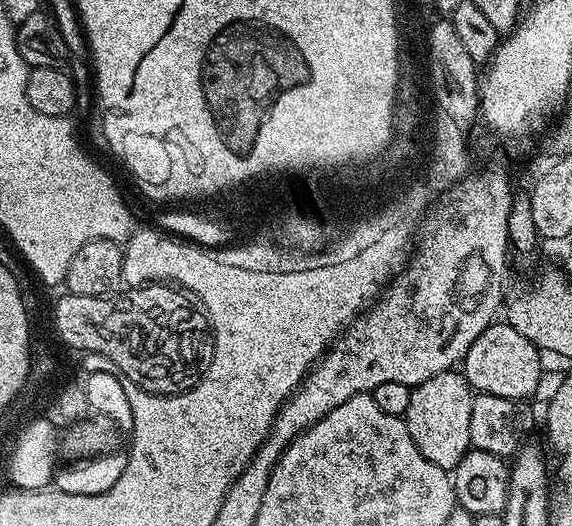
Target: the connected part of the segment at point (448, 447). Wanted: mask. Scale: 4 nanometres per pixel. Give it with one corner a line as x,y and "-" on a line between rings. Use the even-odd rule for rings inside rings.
456,369
439,372
439,376
431,376
431,380
423,380
423,384
412,387
411,404
407,404
403,417
407,432
411,432
411,440
415,440
415,448
419,448
431,464
439,464
439,468
452,472
470,450
474,393
464,373

